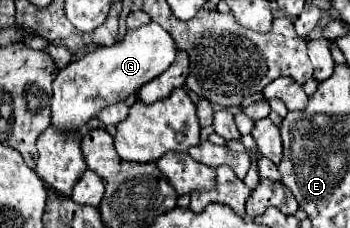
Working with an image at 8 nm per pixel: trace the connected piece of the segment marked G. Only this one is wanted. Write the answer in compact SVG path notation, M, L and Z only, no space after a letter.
M149 23L127 31L123 41L111 47L97 47L95 51L89 51L83 57L71 61L57 73L53 83L51 125L61 133L81 131L93 117L97 117L97 111L125 101L139 87L163 73L175 61L175 53L177 47L173 37L161 25Z

